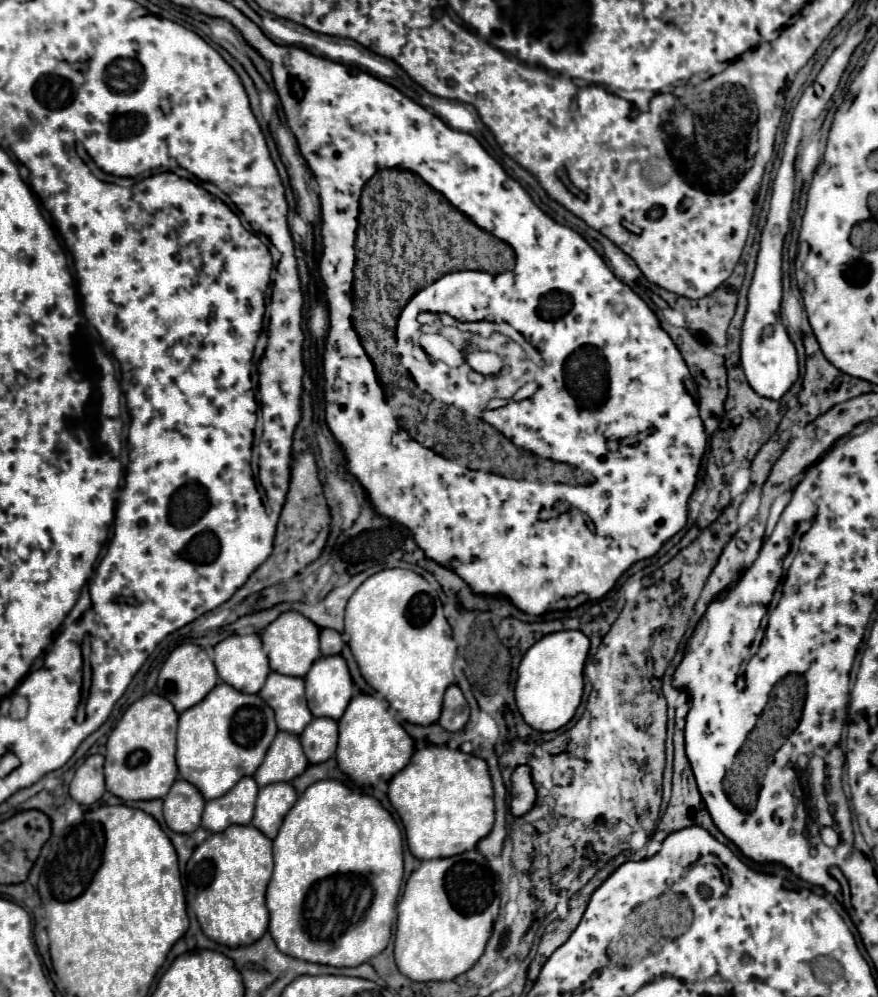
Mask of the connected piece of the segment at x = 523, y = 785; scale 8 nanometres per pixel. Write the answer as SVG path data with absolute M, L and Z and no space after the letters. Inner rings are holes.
M529 765L517 767L511 781L513 781L513 785L511 785L511 813L515 817L521 817L535 805L535 787L531 781Z

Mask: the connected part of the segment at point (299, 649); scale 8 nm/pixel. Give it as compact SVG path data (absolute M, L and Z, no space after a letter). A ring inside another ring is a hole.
M295 611L281 613L271 625L267 625L261 633L263 647L269 655L269 665L277 673L291 673L293 677L305 677L307 669L313 665L313 661L321 655L319 653L319 627L311 625L307 617Z

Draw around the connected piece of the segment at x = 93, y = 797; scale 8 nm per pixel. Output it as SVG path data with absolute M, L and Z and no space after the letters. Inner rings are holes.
M91 755L83 761L83 765L75 771L69 793L81 805L91 805L101 799L101 795L105 793L103 755Z

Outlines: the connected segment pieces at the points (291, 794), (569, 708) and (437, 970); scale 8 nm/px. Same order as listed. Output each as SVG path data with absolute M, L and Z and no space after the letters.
M279 781L275 785L265 785L259 789L253 825L263 831L269 839L275 839L279 825L283 823L283 817L291 809L291 805L297 801L297 791L291 783Z
M559 631L541 637L519 665L515 683L515 701L527 725L537 731L557 731L567 725L583 697L583 665L589 651L589 639L581 631Z
M469 849L461 855L421 861L411 873L397 905L397 933L395 933L395 963L399 971L413 981L449 981L465 973L485 949L491 937L493 923L499 913L499 877L487 865L479 849Z

